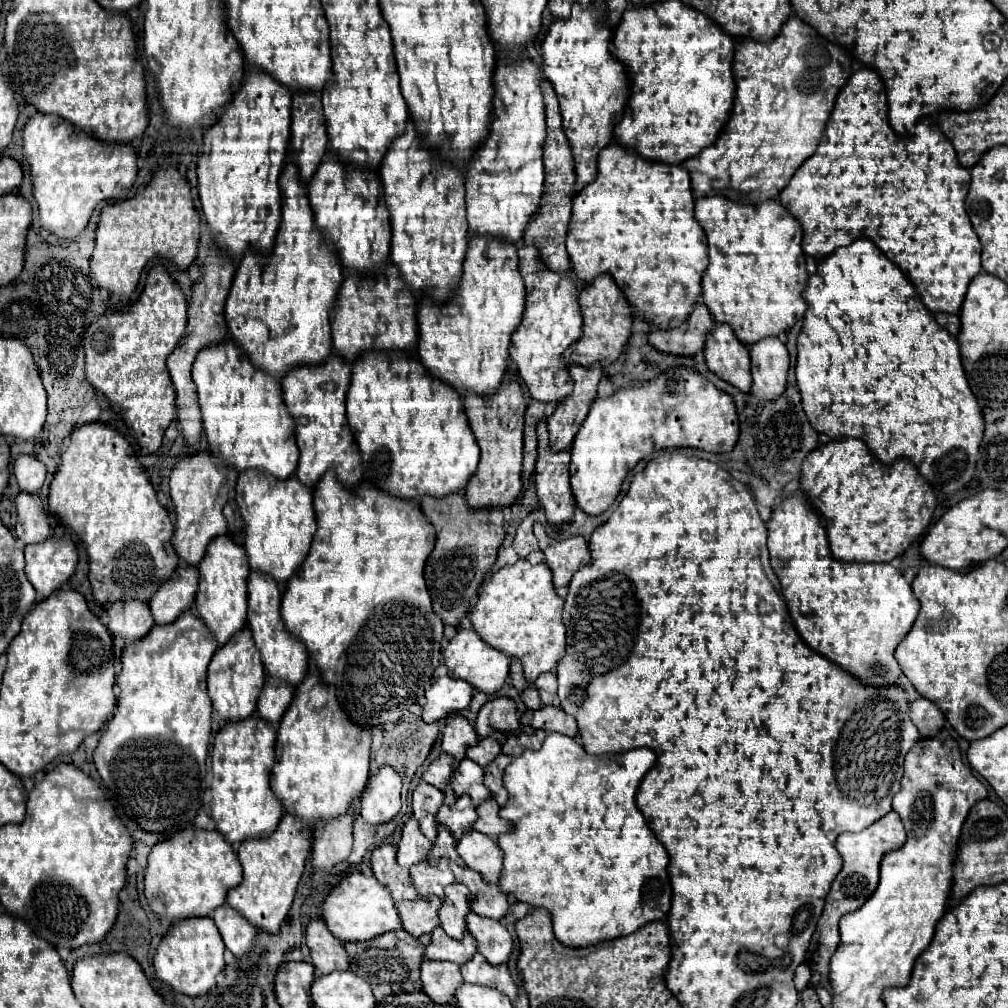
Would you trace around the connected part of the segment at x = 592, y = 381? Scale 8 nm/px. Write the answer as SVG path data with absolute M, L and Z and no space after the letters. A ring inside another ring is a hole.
M573 364L573 366L569 366L569 372L575 382L575 390L563 402L557 404L557 410L547 420L553 450L571 448L573 438L589 412L591 402L597 396L597 386L603 376L603 366L591 364L591 366L583 368L583 366Z

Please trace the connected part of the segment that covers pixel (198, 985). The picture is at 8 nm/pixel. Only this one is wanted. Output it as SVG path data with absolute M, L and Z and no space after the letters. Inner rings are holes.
M193 918L193 922L181 922L181 926L171 926L169 932L163 936L153 960L155 974L175 992L191 998L205 996L213 990L213 986L217 986L217 974L221 974L225 968L223 952L225 946L221 942L221 936L217 934L215 922L211 918Z

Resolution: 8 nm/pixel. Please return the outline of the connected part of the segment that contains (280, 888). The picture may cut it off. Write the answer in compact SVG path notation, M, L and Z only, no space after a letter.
M285 814L277 830L269 838L245 840L237 848L237 856L243 866L243 882L237 890L231 890L227 894L227 904L255 928L261 928L269 934L279 934L279 928L293 904L293 896L303 874L307 854L311 850L311 842L313 830L309 830L309 826L301 826L301 822L293 818L293 814Z

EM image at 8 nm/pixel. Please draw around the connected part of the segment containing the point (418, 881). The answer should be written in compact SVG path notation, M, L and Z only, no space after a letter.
M441 858L435 866L431 866L429 862L419 862L417 866L413 866L413 870L409 870L409 874L413 878L413 884L415 884L417 892L423 898L429 898L429 896L435 894L443 900L445 888L455 884L455 878L451 874L447 858Z

